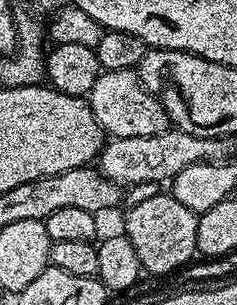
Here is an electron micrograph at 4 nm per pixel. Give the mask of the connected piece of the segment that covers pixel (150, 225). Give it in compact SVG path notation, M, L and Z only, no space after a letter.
M169 192L150 194L127 212L124 233L128 240L132 240L132 248L136 248L136 256L140 256L140 264L147 275L170 274L195 261L198 217L192 208L184 208L184 204Z

